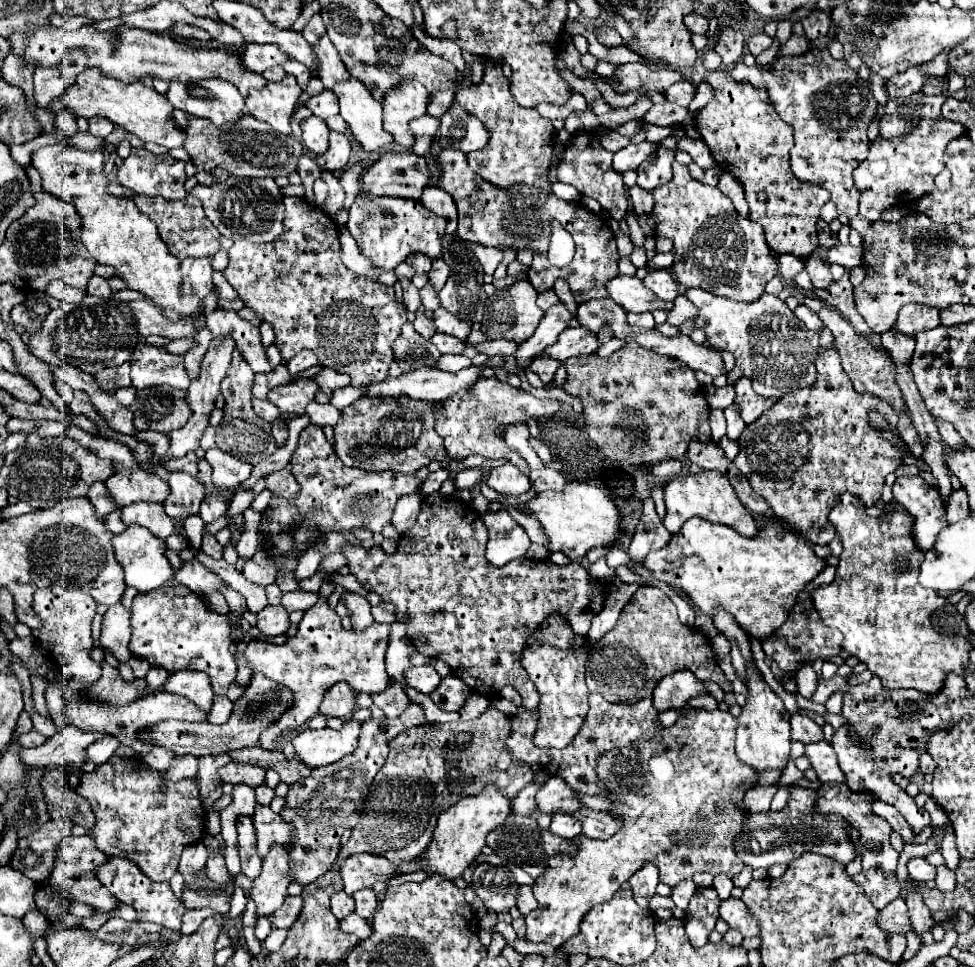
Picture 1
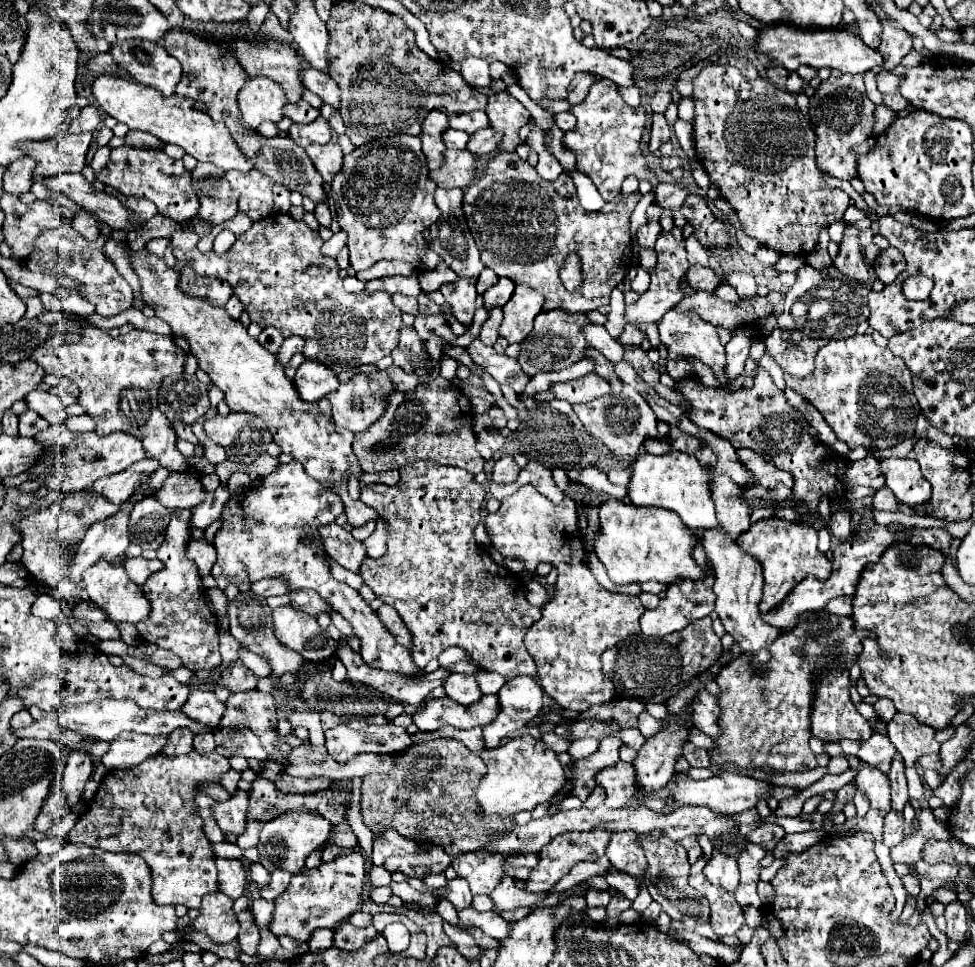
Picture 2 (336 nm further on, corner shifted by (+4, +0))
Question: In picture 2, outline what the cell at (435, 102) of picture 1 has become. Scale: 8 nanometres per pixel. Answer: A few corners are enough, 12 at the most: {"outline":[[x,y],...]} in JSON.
{"outline":[[486,111],[448,117],[452,129],[474,133],[488,127]]}

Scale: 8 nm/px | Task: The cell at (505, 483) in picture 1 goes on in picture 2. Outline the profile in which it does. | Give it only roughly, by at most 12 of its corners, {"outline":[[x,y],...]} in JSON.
{"outline":[[522,485],[484,517],[492,547],[558,571],[526,637],[564,709],[614,699],[600,653],[640,633],[638,597],[584,563],[572,499]]}

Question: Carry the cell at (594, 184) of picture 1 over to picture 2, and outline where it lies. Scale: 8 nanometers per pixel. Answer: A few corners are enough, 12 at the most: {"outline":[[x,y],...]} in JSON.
{"outline":[[598,79],[564,133],[604,201],[634,175],[660,179],[640,149],[646,111]]}

